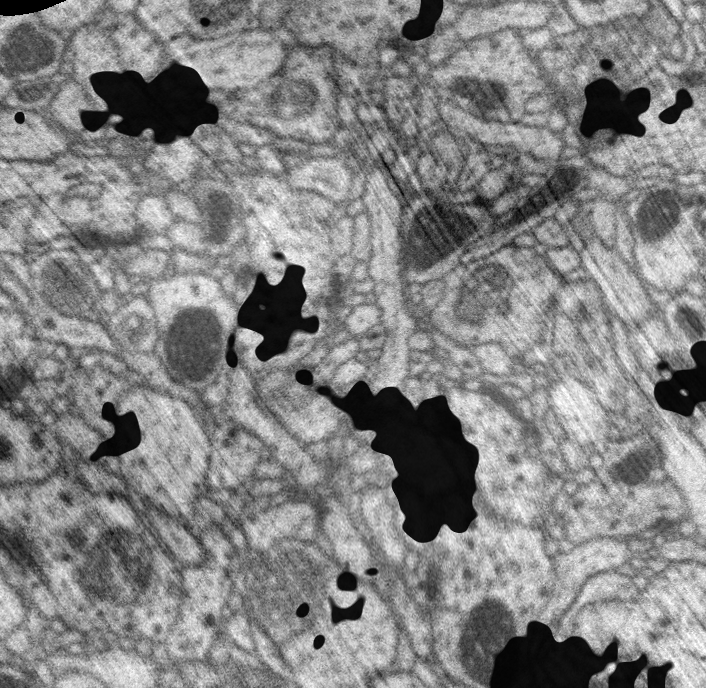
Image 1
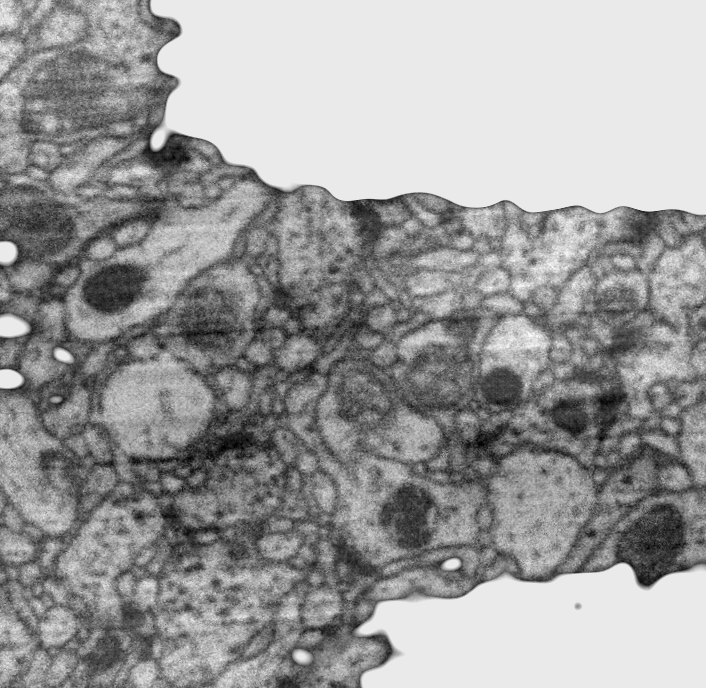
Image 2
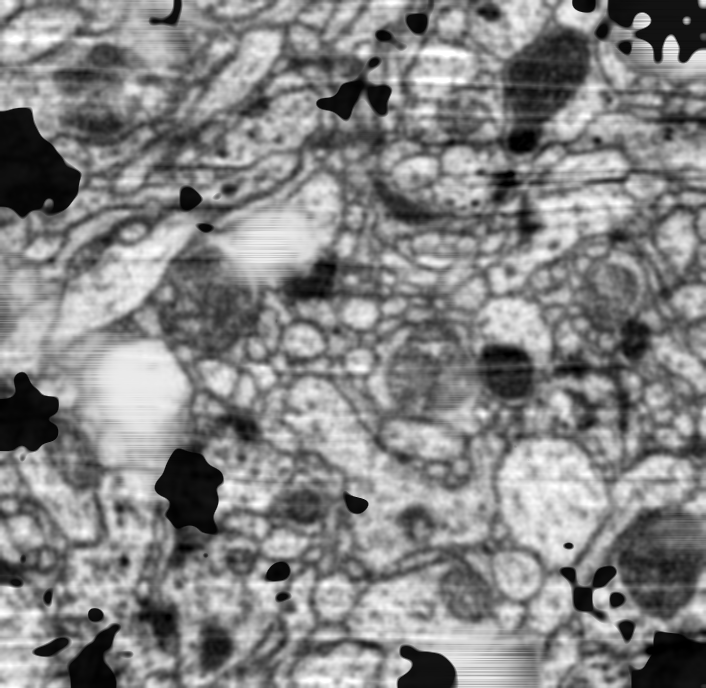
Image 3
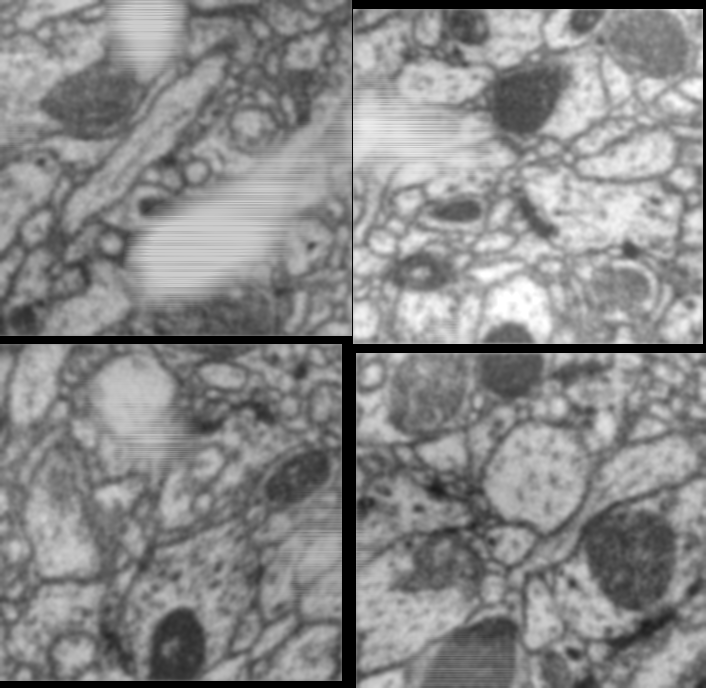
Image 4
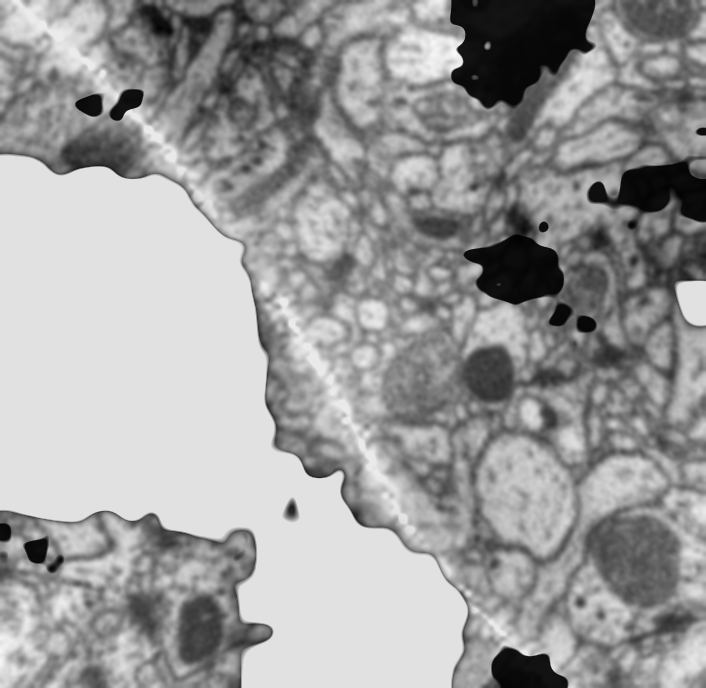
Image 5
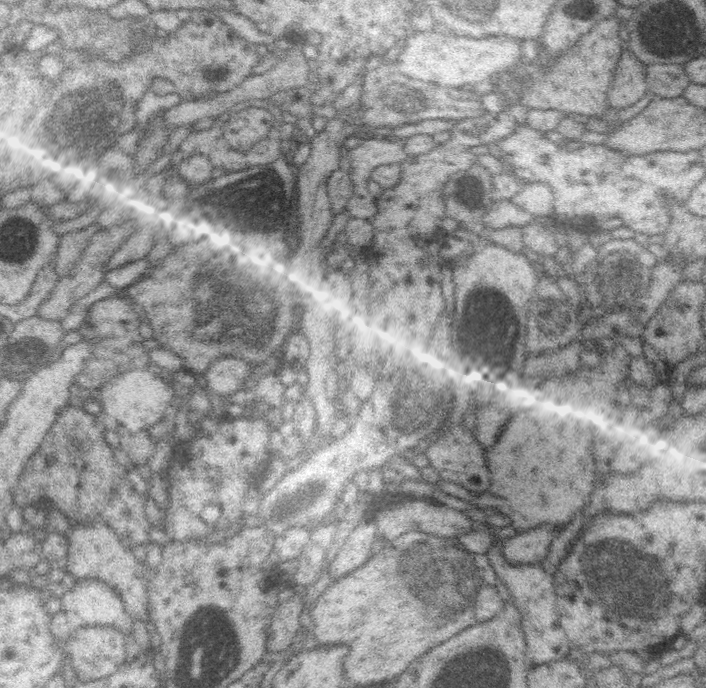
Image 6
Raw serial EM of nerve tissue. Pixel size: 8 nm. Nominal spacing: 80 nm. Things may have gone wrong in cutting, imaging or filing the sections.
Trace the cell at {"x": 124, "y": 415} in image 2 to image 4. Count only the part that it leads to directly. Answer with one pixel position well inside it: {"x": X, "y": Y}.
{"x": 130, "y": 394}

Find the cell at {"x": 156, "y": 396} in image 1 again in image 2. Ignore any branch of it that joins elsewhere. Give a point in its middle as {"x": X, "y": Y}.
{"x": 540, "y": 500}

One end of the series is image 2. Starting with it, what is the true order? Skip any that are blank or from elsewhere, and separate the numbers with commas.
2, 3, 5, 4, 6, 1

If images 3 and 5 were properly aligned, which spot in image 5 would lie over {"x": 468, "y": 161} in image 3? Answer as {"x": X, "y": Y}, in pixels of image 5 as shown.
{"x": 463, "y": 161}

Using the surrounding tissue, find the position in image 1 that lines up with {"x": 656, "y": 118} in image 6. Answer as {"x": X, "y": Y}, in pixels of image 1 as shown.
{"x": 37, "y": 132}

